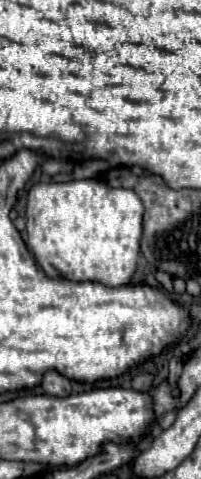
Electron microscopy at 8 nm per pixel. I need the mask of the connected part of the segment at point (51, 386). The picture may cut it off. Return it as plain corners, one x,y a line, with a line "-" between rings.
47,371
41,387
47,395
53,395
53,397
65,397
71,393
71,381
59,375
57,371

